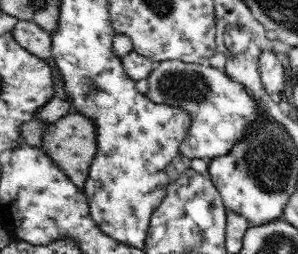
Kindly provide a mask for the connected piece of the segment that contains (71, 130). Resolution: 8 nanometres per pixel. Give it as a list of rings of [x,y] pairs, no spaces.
[[[71,113],[57,121],[46,123],[42,133],[42,147],[39,149],[48,154],[75,186],[83,189],[89,179],[89,169],[97,146],[96,129],[92,120],[81,114]]]

